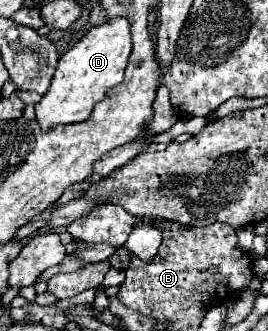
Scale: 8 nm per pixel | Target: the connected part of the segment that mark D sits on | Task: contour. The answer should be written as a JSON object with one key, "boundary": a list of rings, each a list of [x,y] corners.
{"boundary":[[[114,17],[104,21],[102,25],[92,27],[68,53],[60,57],[48,93],[42,95],[40,103],[36,103],[36,123],[46,131],[52,125],[88,119],[94,103],[104,99],[106,91],[122,81],[130,51],[130,19]]]}

